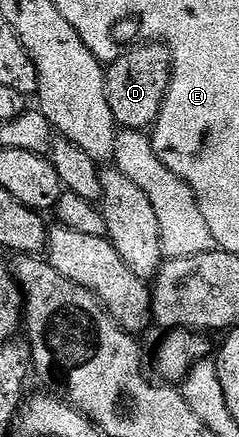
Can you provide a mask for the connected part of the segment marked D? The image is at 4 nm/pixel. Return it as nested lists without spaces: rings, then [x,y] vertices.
[[[162,42],[136,44],[123,51],[114,62],[106,67],[105,92],[109,108],[113,108],[116,127],[124,130],[142,130],[154,127],[163,102],[167,99],[167,89],[171,83],[173,63],[171,49]]]

